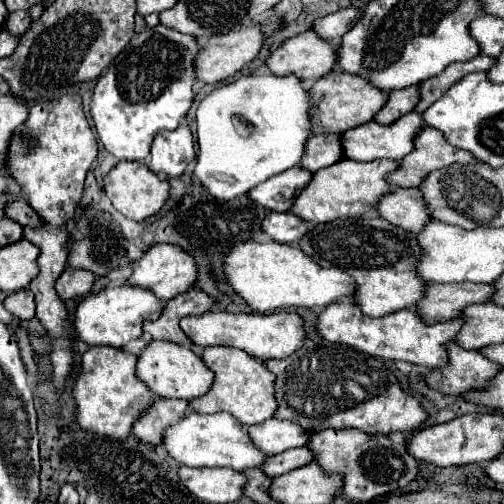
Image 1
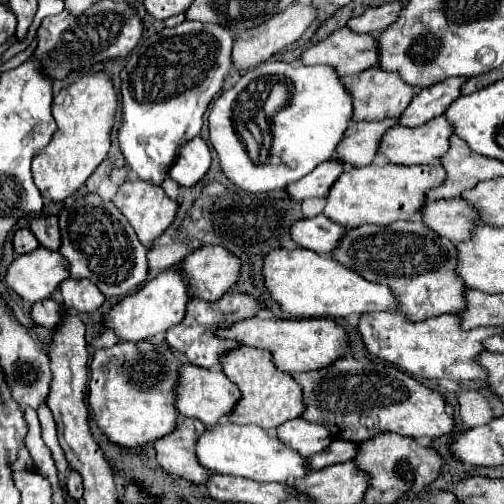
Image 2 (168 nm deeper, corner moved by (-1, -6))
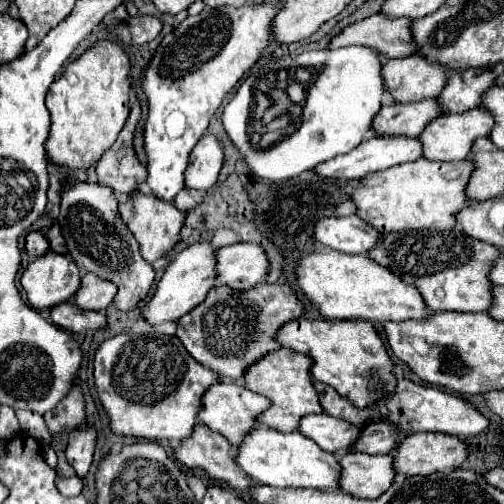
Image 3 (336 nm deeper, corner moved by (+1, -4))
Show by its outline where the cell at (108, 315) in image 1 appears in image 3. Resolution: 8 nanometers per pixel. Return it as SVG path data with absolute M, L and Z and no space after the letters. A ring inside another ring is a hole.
M200 240L192 246L188 246L186 250L182 250L176 260L166 268L156 294L152 296L152 300L148 302L148 306L142 310L142 316L152 324L160 324L166 320L178 320L184 314L188 314L190 310L194 310L208 294L208 290L212 290L216 286L216 248L212 246L210 240Z

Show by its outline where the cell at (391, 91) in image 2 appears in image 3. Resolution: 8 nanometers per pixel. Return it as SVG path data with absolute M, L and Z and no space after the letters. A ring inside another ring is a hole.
M418 52L406 58L392 58L384 64L384 80L396 102L436 98L452 72L450 66L430 62Z

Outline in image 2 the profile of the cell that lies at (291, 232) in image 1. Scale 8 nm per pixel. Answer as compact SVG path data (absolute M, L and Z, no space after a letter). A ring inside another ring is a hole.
M318 214L314 218L298 220L290 226L290 238L306 250L328 254L334 248L334 242L338 242L342 232L342 226L336 222L330 222L326 216Z

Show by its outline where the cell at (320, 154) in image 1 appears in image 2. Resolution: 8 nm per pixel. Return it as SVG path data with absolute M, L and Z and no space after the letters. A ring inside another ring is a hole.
M386 118L382 122L356 122L350 124L344 132L338 148L336 148L336 160L350 166L366 166L374 160L376 148L380 144L380 136L390 126L396 126L396 118Z

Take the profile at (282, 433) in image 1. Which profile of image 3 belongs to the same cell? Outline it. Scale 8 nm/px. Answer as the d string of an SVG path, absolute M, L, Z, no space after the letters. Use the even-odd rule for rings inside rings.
M312 414L300 420L300 432L312 438L320 448L328 452L346 454L360 436L362 426L350 424L344 418L334 418L328 414Z

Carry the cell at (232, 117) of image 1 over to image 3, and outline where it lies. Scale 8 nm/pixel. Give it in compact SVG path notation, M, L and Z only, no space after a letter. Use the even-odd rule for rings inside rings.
M346 46L336 50L306 50L298 56L286 56L282 60L262 64L248 74L248 78L238 86L234 98L226 104L222 122L234 146L244 154L250 170L260 178L280 182L356 148L372 132L372 120L380 112L384 94L386 82L382 78L382 56L374 48ZM300 68L312 70L312 80L308 80L304 88L300 128L292 132L288 140L272 144L272 148L252 146L248 140L248 116L252 112L252 100L256 100L256 84L260 84L260 76L268 76L268 80L298 80Z

